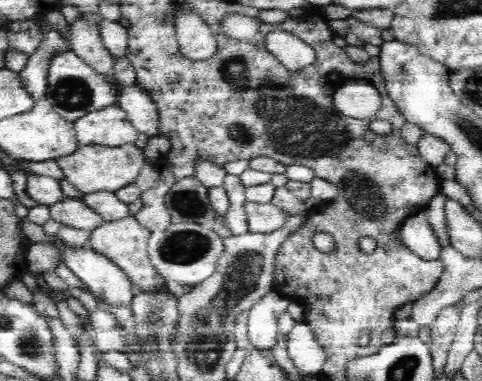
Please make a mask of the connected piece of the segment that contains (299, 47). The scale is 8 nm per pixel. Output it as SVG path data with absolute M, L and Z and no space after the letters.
M273 30L265 36L267 50L288 70L297 71L315 62L315 49L300 38L284 30Z

